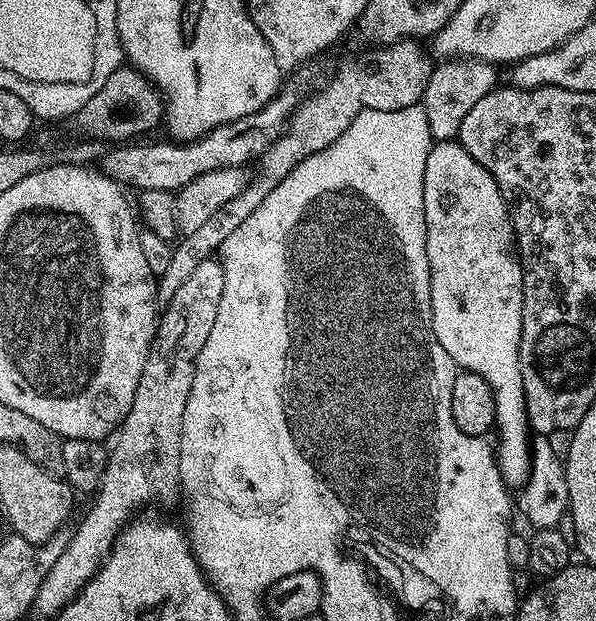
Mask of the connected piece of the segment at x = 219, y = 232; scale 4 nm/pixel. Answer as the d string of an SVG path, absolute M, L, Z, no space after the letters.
M403 40L390 46L374 48L371 54L340 67L335 72L334 79L327 86L320 87L311 98L303 97L294 109L294 115L290 117L282 137L262 153L262 171L248 183L244 192L240 192L236 200L228 200L228 204L224 204L220 212L213 214L201 228L185 235L173 247L172 264L168 264L168 272L157 279L158 302L170 302L172 296L176 296L176 288L180 288L184 280L188 280L188 275L196 269L196 264L200 264L205 258L215 257L221 251L224 240L228 240L228 236L232 236L232 232L236 232L236 228L240 228L240 224L244 224L244 220L248 220L248 216L252 216L252 212L260 208L264 196L268 196L274 186L279 186L298 163L332 145L350 127L352 120L362 109L392 112L419 105L428 86L432 62L429 57L426 59L422 55L418 46L421 45L417 41Z

